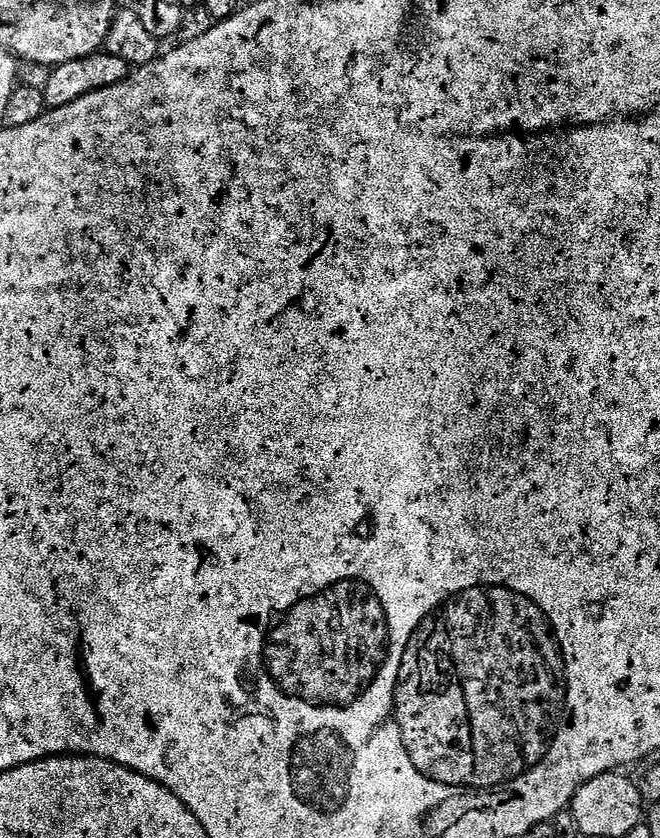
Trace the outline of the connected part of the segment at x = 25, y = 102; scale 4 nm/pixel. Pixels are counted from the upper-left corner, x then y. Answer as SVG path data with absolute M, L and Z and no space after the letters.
M101 50L74 58L65 64L55 65L49 74L49 81L46 82L42 91L39 87L18 86L10 98L10 106L6 108L6 114L2 118L3 123L9 128L14 126L26 126L26 122L34 122L42 118L46 111L44 100L48 103L49 109L61 108L94 90L102 90L106 86L114 86L128 77L130 65L124 61L115 51Z

